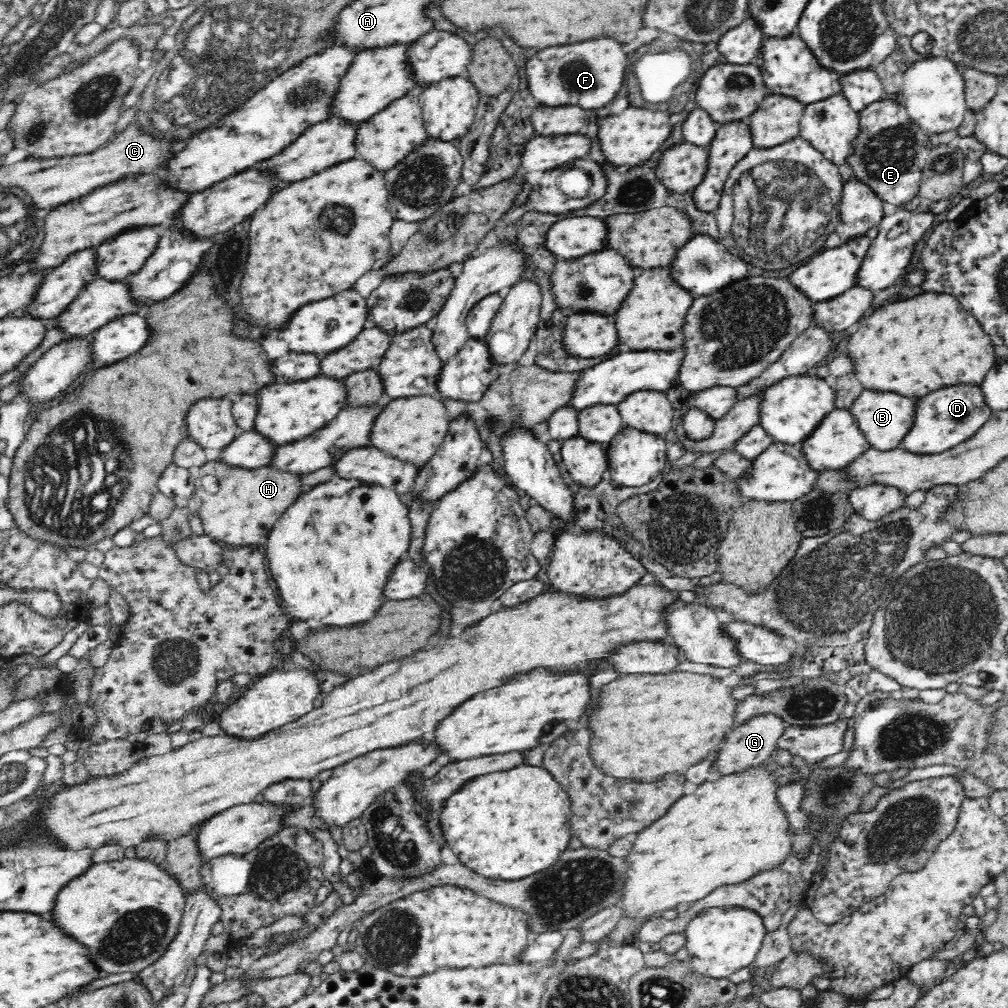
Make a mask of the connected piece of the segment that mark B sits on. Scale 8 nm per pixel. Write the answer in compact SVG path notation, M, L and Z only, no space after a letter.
M862 392L860 402L856 402L850 410L858 417L860 427L868 441L872 443L872 448L878 450L894 450L902 446L904 438L908 436L914 428L914 418L918 410L918 396L900 396L894 392Z

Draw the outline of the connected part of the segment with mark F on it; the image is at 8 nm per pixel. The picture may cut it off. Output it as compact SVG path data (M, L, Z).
M616 38L584 40L566 46L550 46L536 52L528 60L528 86L532 101L546 106L580 106L598 110L611 105L620 88L624 86L624 74L628 68L628 54Z

